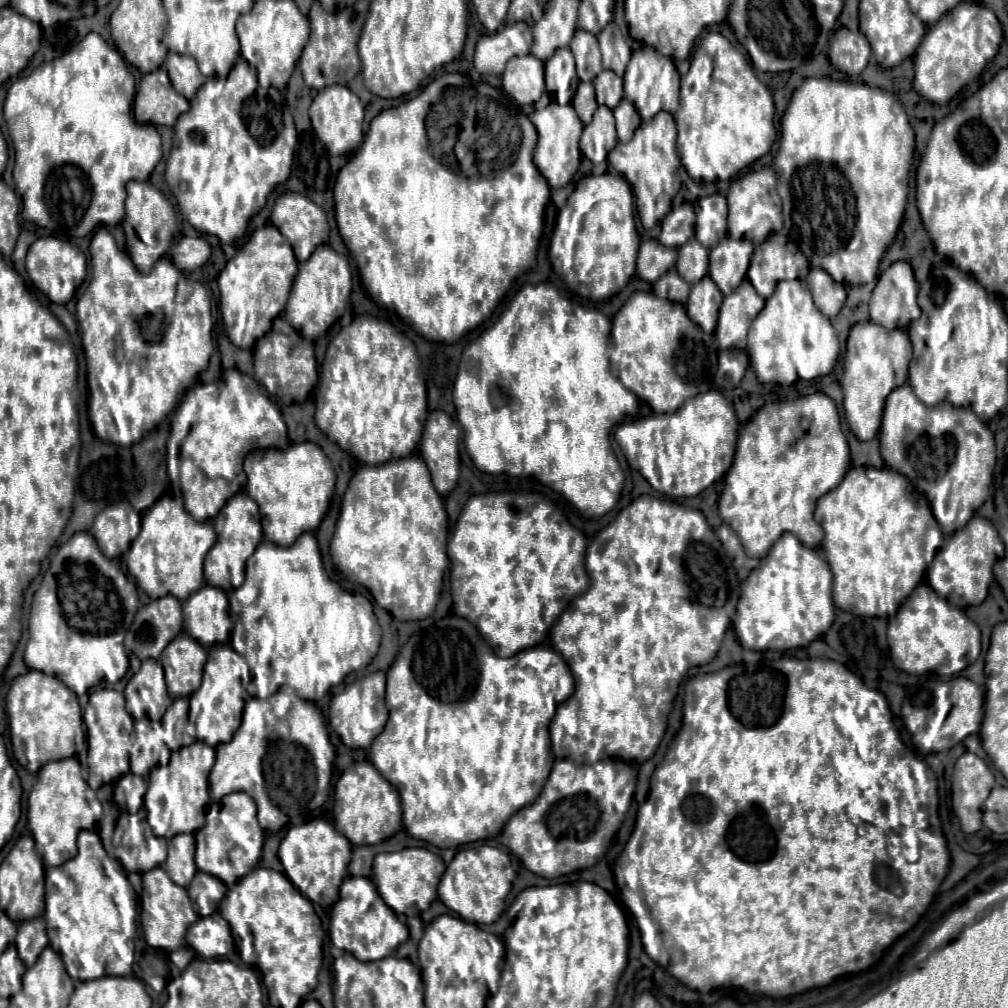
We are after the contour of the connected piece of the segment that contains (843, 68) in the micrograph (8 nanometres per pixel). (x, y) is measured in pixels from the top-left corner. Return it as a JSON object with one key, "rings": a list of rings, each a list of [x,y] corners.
{"rings":[[[839,27],[829,43],[831,65],[847,75],[859,75],[871,57],[869,41],[863,33],[853,33],[847,27]]]}

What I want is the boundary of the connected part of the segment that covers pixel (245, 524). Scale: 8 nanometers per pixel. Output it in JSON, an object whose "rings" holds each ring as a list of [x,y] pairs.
{"rings":[[[237,493],[235,497],[231,497],[227,501],[227,505],[215,517],[215,531],[219,535],[219,539],[205,557],[205,581],[213,587],[219,587],[219,589],[231,593],[243,583],[245,561],[251,557],[255,547],[263,539],[257,503],[247,493]]]}

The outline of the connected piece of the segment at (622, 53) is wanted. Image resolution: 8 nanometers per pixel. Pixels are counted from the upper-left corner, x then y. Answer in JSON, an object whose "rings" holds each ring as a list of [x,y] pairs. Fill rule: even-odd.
{"rings":[[[611,21],[599,35],[599,45],[601,45],[601,53],[603,53],[603,67],[615,71],[617,75],[625,73],[625,67],[629,63],[631,57],[631,49],[625,43],[619,27]]]}

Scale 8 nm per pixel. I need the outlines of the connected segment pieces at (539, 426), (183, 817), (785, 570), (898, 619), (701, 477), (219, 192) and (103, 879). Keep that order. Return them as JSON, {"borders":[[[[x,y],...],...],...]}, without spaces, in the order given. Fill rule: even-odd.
{"borders":[[[[549,282],[539,283],[539,285],[525,285],[515,295],[515,299],[507,307],[507,311],[501,315],[501,319],[491,329],[487,329],[475,343],[471,343],[465,349],[461,365],[459,365],[459,373],[455,379],[455,387],[453,387],[453,403],[457,407],[457,421],[464,433],[465,449],[479,471],[493,473],[493,475],[507,473],[513,477],[533,477],[535,475],[537,481],[541,481],[543,485],[547,485],[553,491],[557,491],[559,495],[563,495],[567,501],[571,501],[579,511],[583,511],[589,517],[601,517],[615,507],[619,493],[623,489],[623,483],[625,483],[625,475],[623,475],[623,469],[621,469],[613,449],[611,449],[611,429],[617,423],[621,423],[627,415],[637,413],[639,399],[635,393],[631,393],[629,389],[625,389],[621,385],[619,377],[611,369],[611,355],[607,354],[609,333],[611,333],[611,319],[609,317],[605,317],[597,309],[583,309],[579,305],[573,305]]],[[[195,741],[189,747],[181,747],[171,755],[171,761],[165,766],[151,770],[148,776],[148,788],[145,793],[147,823],[153,829],[153,835],[171,839],[179,833],[195,833],[205,825],[205,817],[210,804],[209,773],[215,763],[215,749],[207,743]]],[[[783,533],[759,569],[741,583],[739,629],[737,613],[733,617],[739,643],[753,651],[787,651],[807,647],[811,641],[823,637],[835,619],[831,581],[829,563],[825,563],[818,551],[805,547],[793,533]]],[[[921,583],[889,619],[887,639],[893,665],[913,675],[923,675],[927,671],[953,675],[974,663],[981,653],[979,627],[965,615],[965,611],[951,607],[941,599],[927,583]]],[[[711,389],[689,399],[675,413],[653,414],[621,423],[615,429],[615,441],[629,465],[639,471],[653,489],[671,497],[695,497],[731,467],[737,441],[737,417],[733,405],[719,391]]],[[[243,57],[237,59],[231,73],[224,78],[209,77],[201,91],[191,99],[191,109],[179,115],[175,123],[175,139],[171,155],[166,160],[165,181],[179,203],[181,215],[199,231],[219,237],[223,243],[233,243],[245,235],[249,219],[265,207],[269,193],[289,179],[293,151],[279,151],[279,147],[261,147],[247,129],[247,119],[241,113],[244,101],[257,90],[257,72]]],[[[83,830],[77,838],[77,857],[59,867],[49,867],[45,873],[45,921],[49,943],[61,955],[73,979],[91,981],[105,975],[132,974],[134,963],[134,936],[137,930],[139,902],[126,872],[119,861],[109,857],[97,832]]]]}

